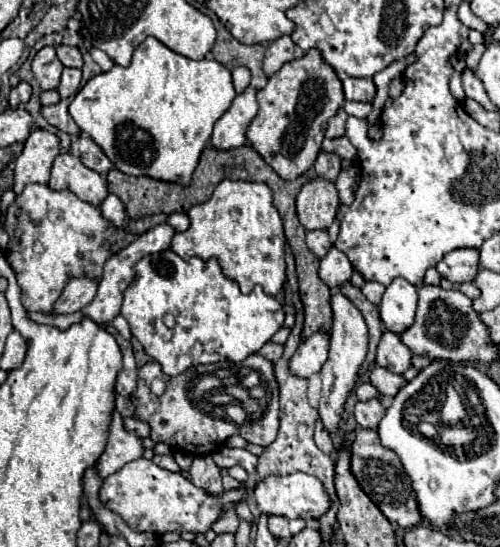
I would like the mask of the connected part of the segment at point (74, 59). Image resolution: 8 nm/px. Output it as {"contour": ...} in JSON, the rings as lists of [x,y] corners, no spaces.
{"contour":[[[58,45],[56,47],[58,59],[66,65],[66,67],[82,67],[82,53],[78,51],[78,47],[68,47],[68,45]]]}

